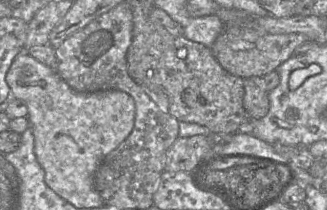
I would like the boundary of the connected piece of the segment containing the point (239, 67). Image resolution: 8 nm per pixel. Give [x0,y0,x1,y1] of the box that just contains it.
[211,26,308,78]

